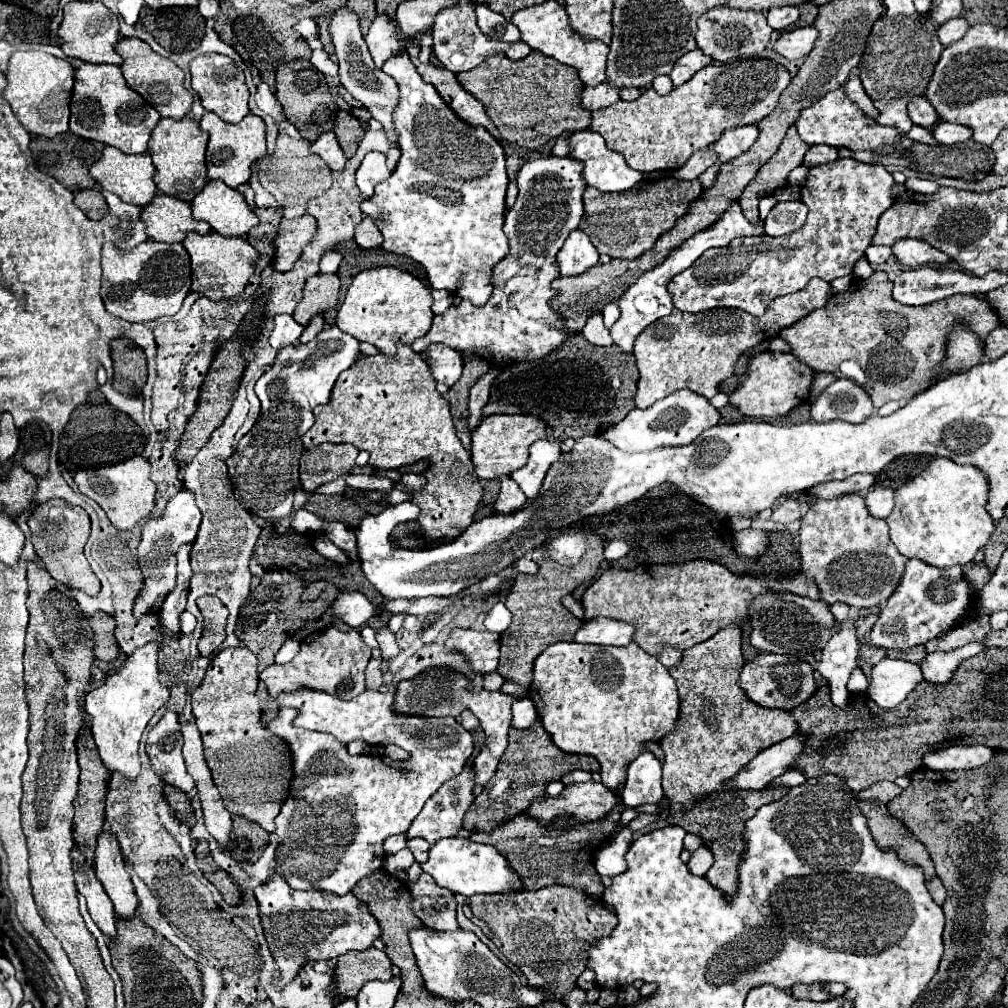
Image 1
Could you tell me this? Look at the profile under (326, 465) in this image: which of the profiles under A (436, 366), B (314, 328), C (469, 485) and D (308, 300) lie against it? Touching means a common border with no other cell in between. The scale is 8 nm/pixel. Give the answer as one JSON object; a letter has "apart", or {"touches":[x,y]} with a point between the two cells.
{"A":"apart","B":"apart","C":{"touches":[335,443]},"D":"apart"}

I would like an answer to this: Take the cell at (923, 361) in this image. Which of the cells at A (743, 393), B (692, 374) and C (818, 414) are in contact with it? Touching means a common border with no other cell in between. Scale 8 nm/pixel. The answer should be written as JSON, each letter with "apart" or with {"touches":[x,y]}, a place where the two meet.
{"A":{"touches":[801,361]},"B":{"touches":[805,315]},"C":{"touches":[862,388]}}

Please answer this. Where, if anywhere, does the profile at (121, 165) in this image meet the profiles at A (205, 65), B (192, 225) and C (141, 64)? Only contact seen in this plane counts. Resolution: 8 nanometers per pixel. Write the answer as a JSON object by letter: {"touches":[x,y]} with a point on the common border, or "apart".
{"A":"apart","B":{"touches":[151,201]},"C":"apart"}

